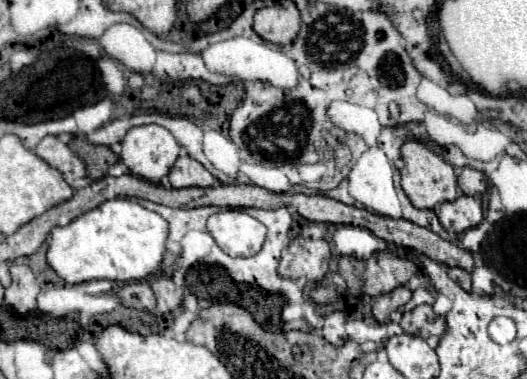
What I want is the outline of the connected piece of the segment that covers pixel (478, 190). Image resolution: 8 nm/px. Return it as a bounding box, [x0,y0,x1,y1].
[458,166,488,196]

